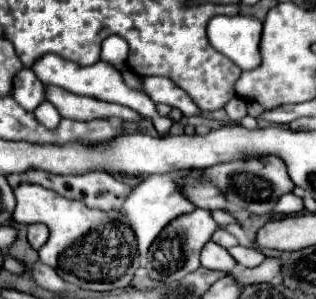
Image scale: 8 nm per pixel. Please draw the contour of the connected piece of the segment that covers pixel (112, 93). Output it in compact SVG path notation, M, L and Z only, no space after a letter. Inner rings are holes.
M46 54L42 56L36 66L34 66L34 72L38 74L38 78L42 80L42 84L46 86L58 86L62 90L68 90L72 94L82 94L82 96L90 96L90 98L98 98L98 100L104 100L104 102L116 102L116 104L124 104L132 110L136 110L138 114L142 114L144 118L152 120L154 128L160 132L160 134L166 134L168 128L172 126L172 120L170 118L164 118L158 114L156 110L156 104L146 96L142 94L140 90L132 90L128 88L128 84L122 80L122 74L112 68L110 64L106 62L96 62L94 66L78 66L74 62L66 62L64 58L56 56L56 54Z

